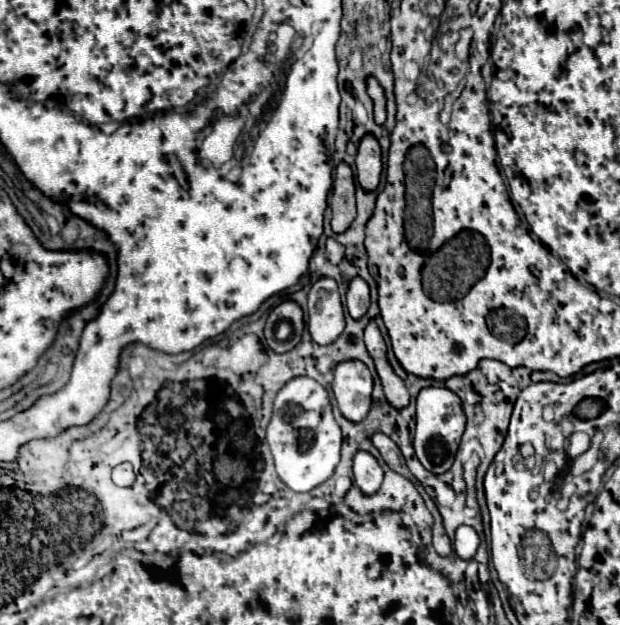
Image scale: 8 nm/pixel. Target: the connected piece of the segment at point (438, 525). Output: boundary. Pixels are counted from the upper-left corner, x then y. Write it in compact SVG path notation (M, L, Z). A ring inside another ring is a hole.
M434 515L434 527L432 527L432 533L434 533L434 549L446 557L452 553L452 543L450 543L450 537L446 535L444 531L444 525L442 525L442 517L440 515Z

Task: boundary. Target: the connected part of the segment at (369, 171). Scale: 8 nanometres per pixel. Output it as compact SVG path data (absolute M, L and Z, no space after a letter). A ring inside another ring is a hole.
M366 133L360 139L356 155L358 181L366 191L374 191L380 183L380 173L382 173L382 153L378 139L372 133Z

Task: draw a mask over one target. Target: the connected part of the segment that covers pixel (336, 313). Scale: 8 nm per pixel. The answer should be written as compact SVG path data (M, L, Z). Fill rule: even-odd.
M320 277L308 293L308 329L316 343L328 345L344 329L344 311L336 281Z

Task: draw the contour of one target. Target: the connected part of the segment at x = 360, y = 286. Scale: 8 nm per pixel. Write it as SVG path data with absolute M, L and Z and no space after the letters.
M354 277L350 281L350 287L348 287L348 293L346 293L346 307L348 307L348 313L354 317L354 319L360 319L366 311L368 311L368 305L370 305L370 293L368 293L368 285L362 277Z

